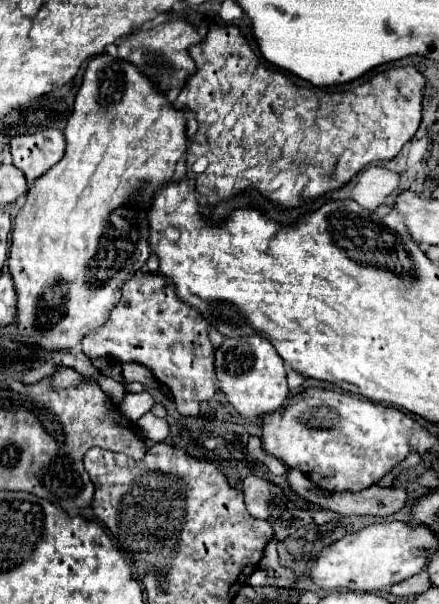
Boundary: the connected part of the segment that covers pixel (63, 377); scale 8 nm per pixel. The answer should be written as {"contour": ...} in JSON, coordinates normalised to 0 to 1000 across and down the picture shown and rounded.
{"contour":[[[137,608],[123,621],[118,621],[118,634],[128,641],[150,641],[150,637],[182,637],[191,631],[191,624],[182,618],[173,618],[169,611],[155,608]]]}

